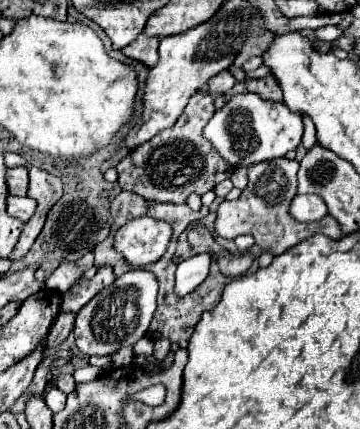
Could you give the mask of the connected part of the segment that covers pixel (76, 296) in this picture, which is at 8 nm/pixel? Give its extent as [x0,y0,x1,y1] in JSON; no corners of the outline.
[60,267,114,313]

